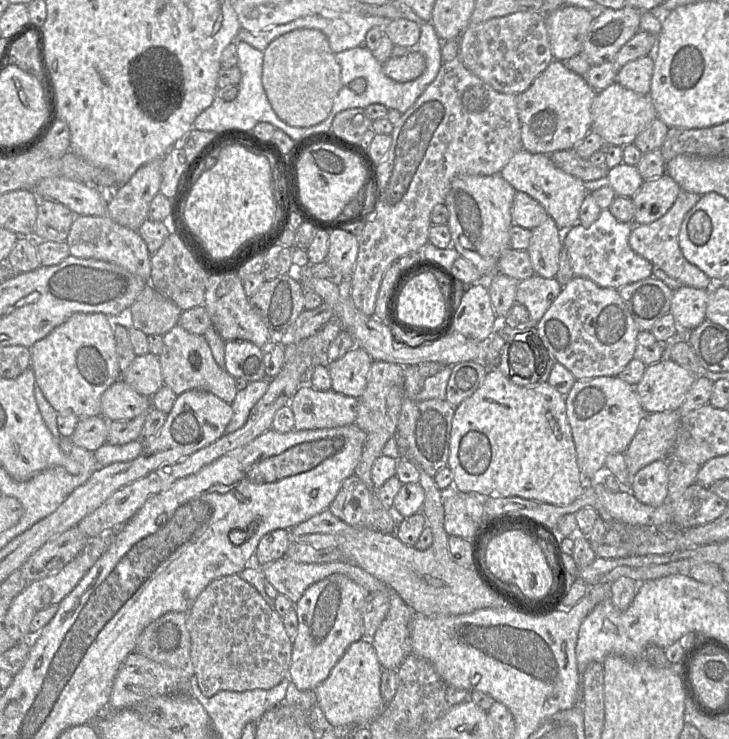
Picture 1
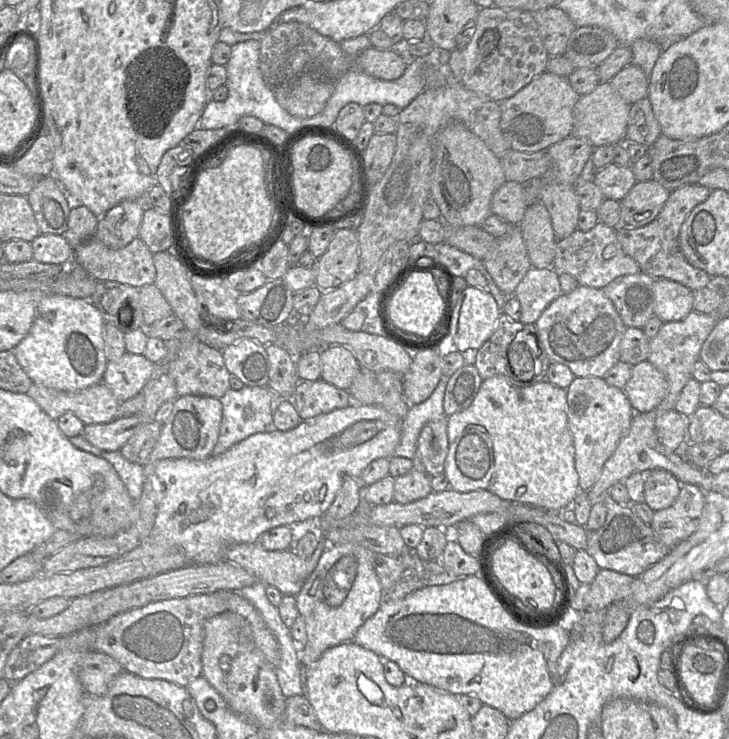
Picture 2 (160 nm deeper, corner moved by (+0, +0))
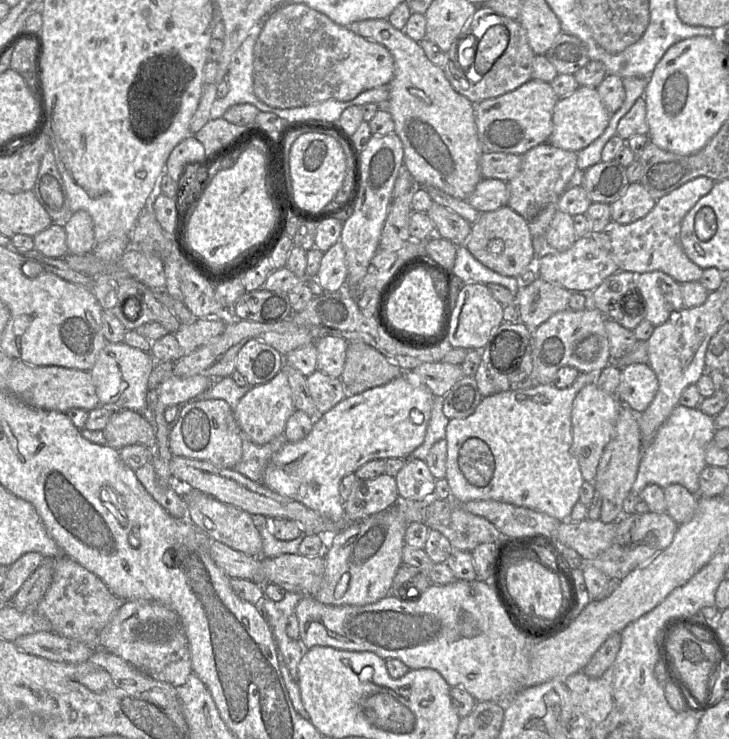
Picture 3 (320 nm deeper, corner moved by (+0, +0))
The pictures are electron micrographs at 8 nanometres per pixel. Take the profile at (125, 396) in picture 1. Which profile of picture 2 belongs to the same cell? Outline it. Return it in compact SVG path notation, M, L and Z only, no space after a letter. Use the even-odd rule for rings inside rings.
M103 382L76 392L59 391L32 383L26 394L54 420L67 412L76 415L85 425L109 423L120 418L118 409L121 402Z

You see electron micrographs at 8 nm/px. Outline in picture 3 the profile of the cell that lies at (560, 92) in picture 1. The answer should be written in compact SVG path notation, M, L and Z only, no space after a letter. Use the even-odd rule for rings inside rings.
M530 79L517 89L496 98L474 103L478 136L484 152L523 155L549 140L553 130L553 110L559 100L550 83Z

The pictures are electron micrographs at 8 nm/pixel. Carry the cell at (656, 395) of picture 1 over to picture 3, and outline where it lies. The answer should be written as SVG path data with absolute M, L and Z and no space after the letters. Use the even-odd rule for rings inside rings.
M635 363L621 369L616 396L623 406L639 415L652 403L658 388L658 379L649 364Z

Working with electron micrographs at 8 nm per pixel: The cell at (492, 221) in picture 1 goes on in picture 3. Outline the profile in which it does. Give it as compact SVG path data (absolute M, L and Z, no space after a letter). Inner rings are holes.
M388 19L357 21L349 28L383 45L394 58L389 113L394 120L394 133L403 145L403 164L416 184L433 186L452 197L467 200L483 179L479 162L484 150L478 136L474 103L452 87L443 68L426 57L418 42L393 27Z

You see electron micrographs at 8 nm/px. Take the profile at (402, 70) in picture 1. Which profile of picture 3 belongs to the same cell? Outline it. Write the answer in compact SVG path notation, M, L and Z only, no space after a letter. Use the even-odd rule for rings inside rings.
M294 3L282 7L279 10L272 10L268 14L268 20L265 23L254 48L254 93L259 100L274 108L287 109L302 107L326 100L337 100L341 102L350 101L365 90L390 84L393 76L394 58L388 49L373 40L357 35L349 27L343 27L334 23L326 15L308 7L305 4Z

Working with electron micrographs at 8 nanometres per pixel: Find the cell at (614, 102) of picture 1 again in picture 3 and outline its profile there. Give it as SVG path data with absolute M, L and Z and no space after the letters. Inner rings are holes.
M579 86L573 93L559 98L557 101L552 116L553 130L547 142L557 148L579 152L604 132L611 115L604 106L597 88Z

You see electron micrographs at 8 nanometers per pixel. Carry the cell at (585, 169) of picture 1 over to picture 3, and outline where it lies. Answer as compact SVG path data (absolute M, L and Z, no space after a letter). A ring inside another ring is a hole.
M484 152L480 159L480 171L483 178L500 179L508 182L520 171L522 155Z

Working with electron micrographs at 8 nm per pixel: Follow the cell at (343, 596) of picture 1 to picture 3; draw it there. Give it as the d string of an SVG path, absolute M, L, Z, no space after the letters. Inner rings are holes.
M395 504L373 514L364 520L352 523L331 537L329 549L323 552L325 561L324 580L314 599L331 606L364 606L385 598L391 592L393 578L402 562L402 551L405 545L404 536L407 523Z

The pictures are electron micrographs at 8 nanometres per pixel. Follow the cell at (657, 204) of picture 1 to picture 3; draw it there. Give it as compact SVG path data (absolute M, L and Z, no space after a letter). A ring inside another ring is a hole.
M640 182L629 183L623 195L609 204L611 219L619 224L630 224L645 217L656 202Z

